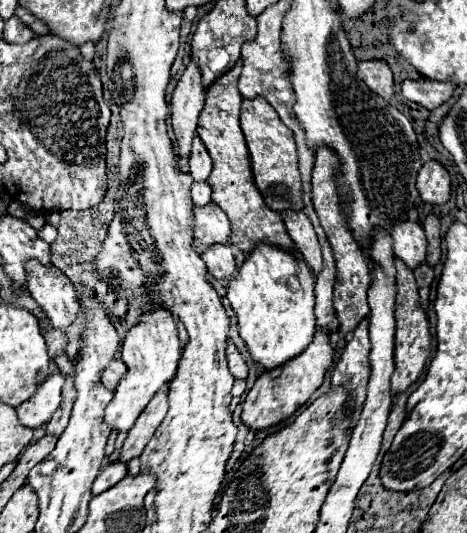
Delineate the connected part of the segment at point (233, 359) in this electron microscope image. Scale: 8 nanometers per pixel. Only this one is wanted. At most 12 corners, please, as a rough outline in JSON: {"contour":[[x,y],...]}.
{"contour":[[232,342],[226,344],[228,368],[234,378],[246,378],[248,368]]}

